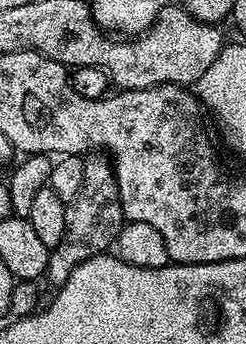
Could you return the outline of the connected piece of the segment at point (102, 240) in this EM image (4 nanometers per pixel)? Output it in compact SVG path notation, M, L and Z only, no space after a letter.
M95 154L86 161L80 194L66 205L65 213L67 228L64 230L63 242L50 251L45 275L46 281L49 280L57 288L71 276L77 266L91 257L106 253L114 245L125 223L117 175L114 174L112 161L106 155Z

